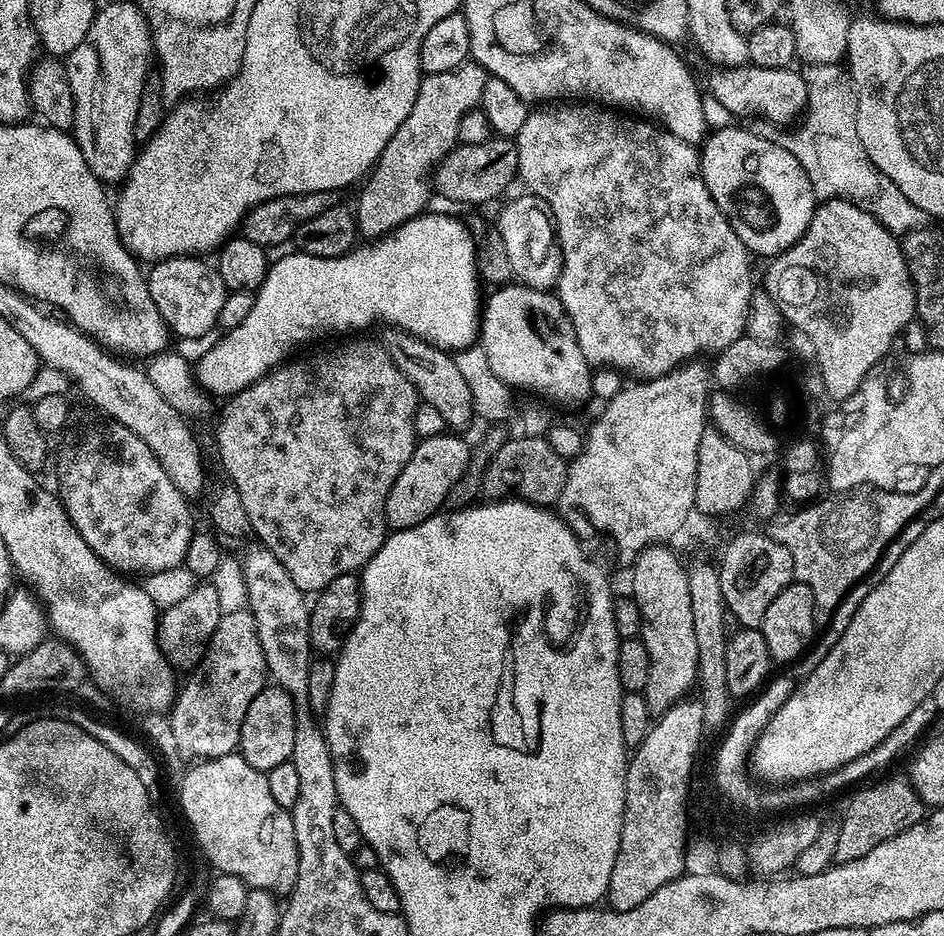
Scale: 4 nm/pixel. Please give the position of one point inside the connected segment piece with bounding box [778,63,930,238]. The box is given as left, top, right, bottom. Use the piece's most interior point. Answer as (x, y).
(827, 146)

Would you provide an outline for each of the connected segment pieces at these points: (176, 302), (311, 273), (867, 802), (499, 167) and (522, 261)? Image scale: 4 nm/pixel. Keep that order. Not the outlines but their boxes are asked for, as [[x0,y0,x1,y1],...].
[[146,256,228,338],[194,212,482,398],[835,779,926,864],[434,138,518,204],[494,194,563,290]]

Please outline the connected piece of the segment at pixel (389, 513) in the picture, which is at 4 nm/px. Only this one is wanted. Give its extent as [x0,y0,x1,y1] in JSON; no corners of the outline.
[384,435,474,529]

